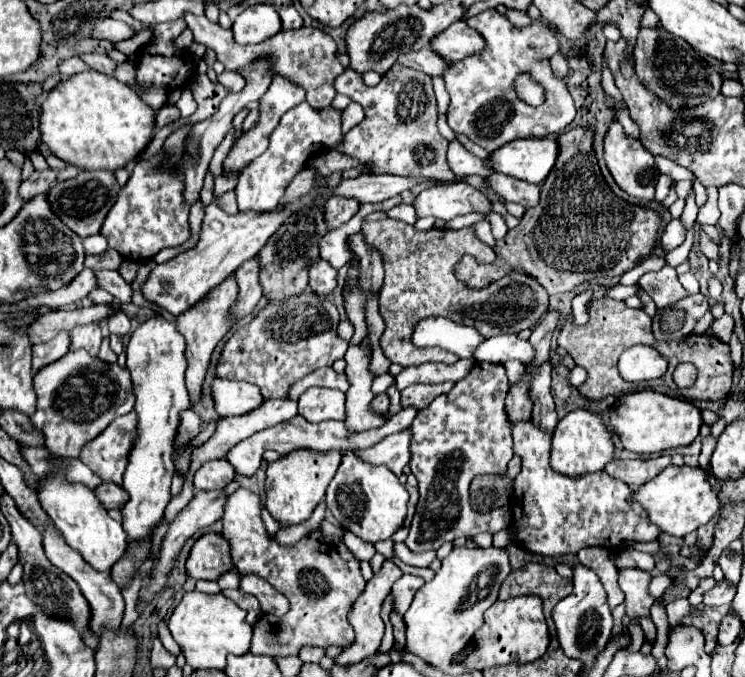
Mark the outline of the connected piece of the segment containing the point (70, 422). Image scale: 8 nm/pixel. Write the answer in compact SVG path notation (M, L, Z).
M85 350L67 352L61 360L39 370L33 378L33 388L37 394L37 412L31 416L31 422L45 434L45 448L61 458L77 458L85 442L93 440L117 416L131 412L135 406L127 368L109 366L99 358L91 360Z

